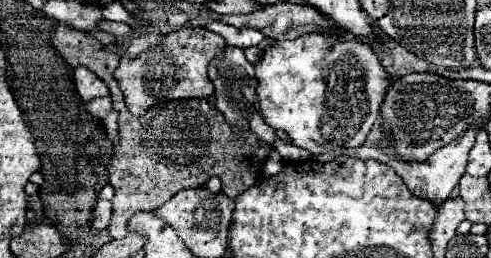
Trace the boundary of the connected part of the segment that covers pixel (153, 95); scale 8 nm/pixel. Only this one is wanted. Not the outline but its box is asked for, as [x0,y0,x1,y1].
[113,28,225,118]

